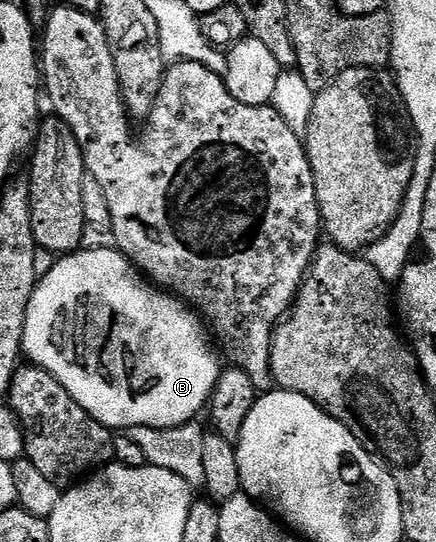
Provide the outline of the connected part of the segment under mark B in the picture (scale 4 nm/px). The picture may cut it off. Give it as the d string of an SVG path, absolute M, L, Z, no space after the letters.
M80 248L76 253L66 253L58 256L57 261L49 270L44 270L38 280L37 289L31 295L31 303L27 307L27 319L23 327L23 343L21 348L24 356L39 369L46 369L87 411L96 421L103 423L114 431L128 431L135 427L155 427L156 429L170 429L180 425L190 424L197 412L208 406L213 392L217 387L217 380L223 372L222 358L207 332L204 320L181 298L172 293L162 292L158 286L150 283L134 266L120 249L88 249Z

